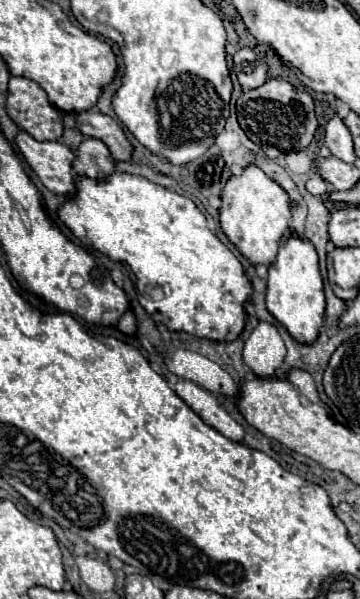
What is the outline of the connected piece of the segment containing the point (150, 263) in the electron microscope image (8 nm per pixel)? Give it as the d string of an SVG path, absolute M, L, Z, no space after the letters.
M114 172L102 182L76 178L76 196L64 202L58 216L84 244L110 256L114 262L120 262L130 272L130 278L140 292L138 302L156 324L216 342L232 342L242 334L246 326L244 302L252 296L252 284L240 260L208 228L206 216L190 198L142 176Z

